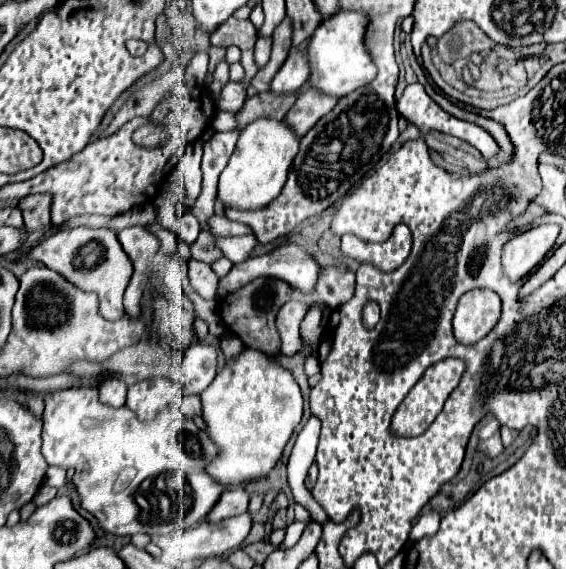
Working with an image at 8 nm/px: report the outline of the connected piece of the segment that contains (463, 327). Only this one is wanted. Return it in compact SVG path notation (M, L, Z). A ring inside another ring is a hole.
M471 290L459 298L453 334L461 344L475 344L499 320L499 296L493 290Z

